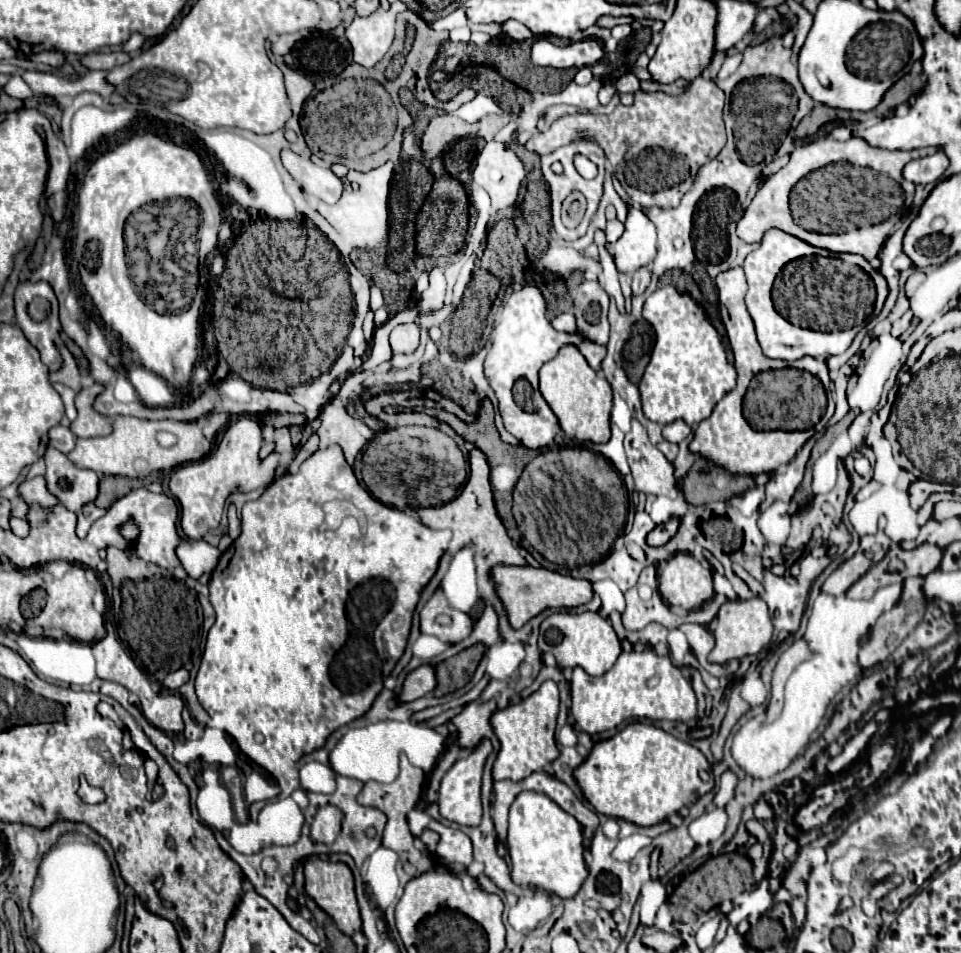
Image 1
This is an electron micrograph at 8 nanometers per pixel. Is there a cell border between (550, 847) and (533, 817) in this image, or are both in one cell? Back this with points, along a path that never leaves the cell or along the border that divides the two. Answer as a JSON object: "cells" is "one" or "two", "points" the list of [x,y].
{"cells":"one","points":[[538,834]]}

